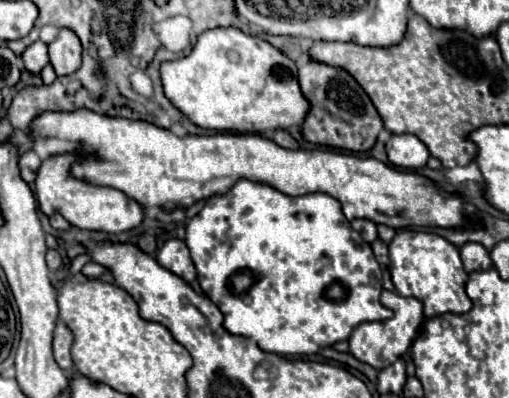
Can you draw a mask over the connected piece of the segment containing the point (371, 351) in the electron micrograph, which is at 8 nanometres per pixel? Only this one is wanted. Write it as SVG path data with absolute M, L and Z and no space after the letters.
M383 290L381 292L381 304L385 308L393 310L393 318L383 320L383 322L367 322L367 324L361 324L349 336L351 354L357 360L373 366L375 370L383 370L385 366L393 364L399 356L403 356L409 350L409 346L413 344L415 334L417 334L417 330L419 330L419 326L423 322L423 304L417 298L403 298L397 292Z

